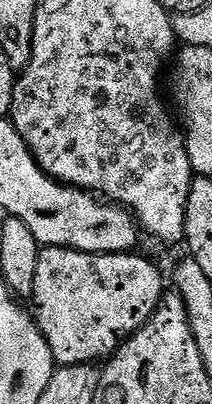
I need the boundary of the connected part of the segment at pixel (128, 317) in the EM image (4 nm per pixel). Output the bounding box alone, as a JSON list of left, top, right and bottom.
[31,247,167,365]

